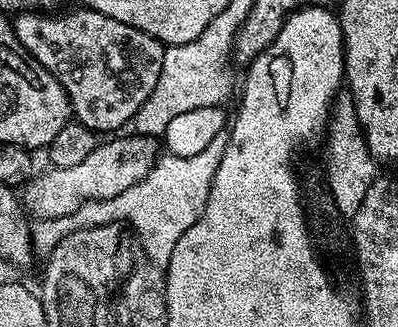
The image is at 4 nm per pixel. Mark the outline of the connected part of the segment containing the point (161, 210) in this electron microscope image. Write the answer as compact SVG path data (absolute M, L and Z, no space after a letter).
M224 135L216 136L203 151L194 156L162 155L138 184L115 198L86 200L79 206L79 210L69 216L50 220L34 219L31 224L34 249L38 253L48 254L52 248L59 246L59 242L63 242L63 238L80 228L128 222L139 233L144 255L158 266L169 265L171 254L175 251L175 242L179 242L179 238L183 238L183 234L187 234L187 230L191 230L191 226L195 226L197 219L205 212L211 182L223 158L225 141Z

